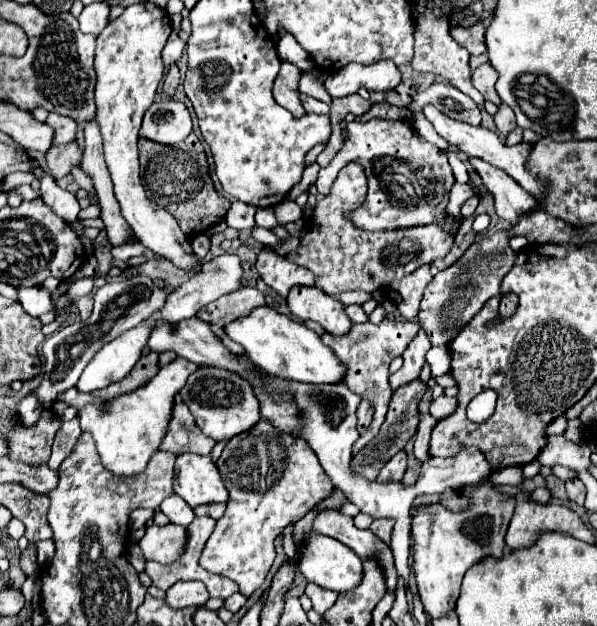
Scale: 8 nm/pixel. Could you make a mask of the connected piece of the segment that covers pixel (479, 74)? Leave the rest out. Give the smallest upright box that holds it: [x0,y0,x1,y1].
[472,63,502,105]

